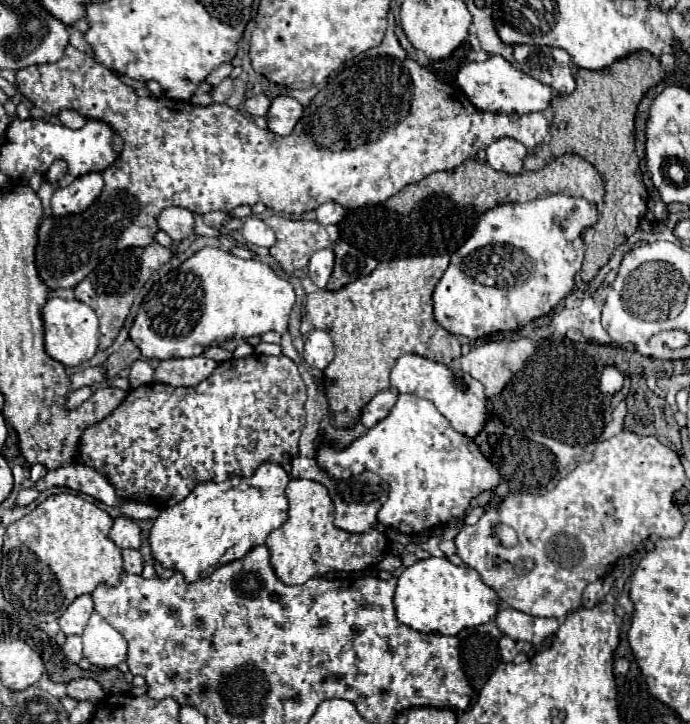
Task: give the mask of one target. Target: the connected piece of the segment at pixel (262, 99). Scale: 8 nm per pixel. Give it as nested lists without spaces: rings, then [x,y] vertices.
[[[250,94],[248,98],[246,98],[246,112],[250,114],[250,116],[266,116],[266,112],[268,112],[268,108],[270,108],[270,100],[264,96],[264,94],[260,94],[260,96],[254,96],[254,94]]]

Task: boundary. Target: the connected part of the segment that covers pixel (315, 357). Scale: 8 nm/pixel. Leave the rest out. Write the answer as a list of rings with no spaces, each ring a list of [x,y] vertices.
[[[312,330],[304,342],[304,360],[312,368],[324,370],[334,358],[334,344],[326,330]]]

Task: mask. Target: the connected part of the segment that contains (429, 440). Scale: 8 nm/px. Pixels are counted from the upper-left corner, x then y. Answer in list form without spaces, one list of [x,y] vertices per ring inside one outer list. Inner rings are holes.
[[[400,394],[390,414],[370,428],[364,438],[344,450],[320,448],[318,464],[334,478],[350,478],[354,470],[370,470],[388,482],[390,494],[378,512],[378,522],[402,534],[420,534],[436,524],[464,516],[472,498],[500,482],[498,470],[472,438],[456,432],[430,400]]]

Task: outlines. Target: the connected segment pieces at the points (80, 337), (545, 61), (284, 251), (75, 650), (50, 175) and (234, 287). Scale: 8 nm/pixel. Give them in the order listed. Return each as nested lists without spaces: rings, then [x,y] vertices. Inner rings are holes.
[[[48,298],[42,308],[42,322],[44,322],[44,348],[46,354],[52,356],[56,362],[64,366],[80,366],[82,362],[90,360],[98,352],[98,316],[96,312],[86,306],[84,302],[72,298]]]
[[[514,46],[514,58],[522,72],[550,86],[556,94],[564,96],[574,92],[576,82],[572,76],[572,62],[566,50],[550,46]]]
[[[280,216],[264,218],[276,232],[276,244],[270,256],[282,266],[288,276],[308,276],[308,260],[316,250],[332,246],[328,232],[314,220],[286,220]]]
[[[66,636],[62,650],[70,662],[78,664],[82,660],[82,638],[80,636]]]
[[[56,160],[46,172],[44,172],[44,176],[42,176],[42,180],[44,182],[50,182],[50,184],[54,184],[54,182],[58,182],[58,180],[62,180],[64,178],[64,174],[66,174],[66,162],[62,162],[62,160]]]
[[[202,248],[152,286],[130,328],[130,340],[148,360],[190,358],[228,340],[262,336],[270,330],[284,334],[294,300],[290,282],[276,276],[268,264]]]

